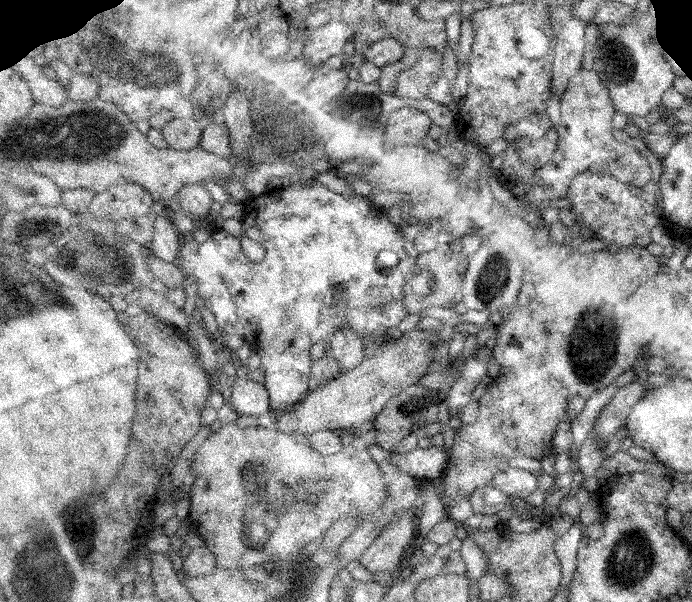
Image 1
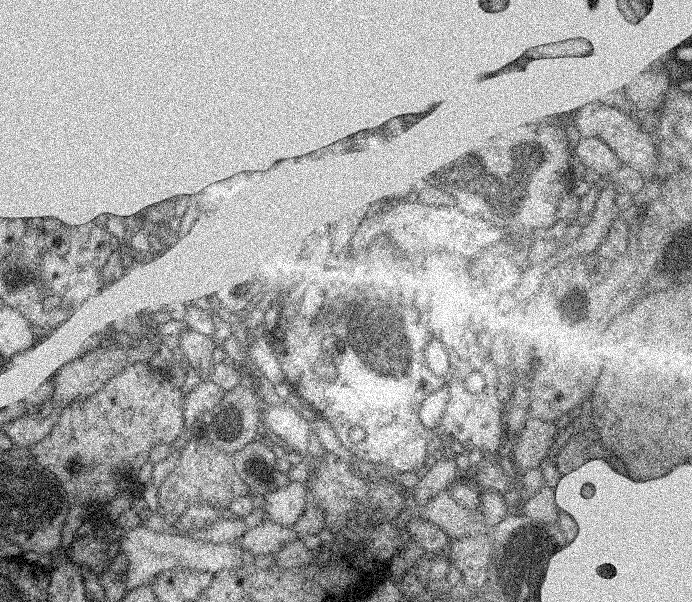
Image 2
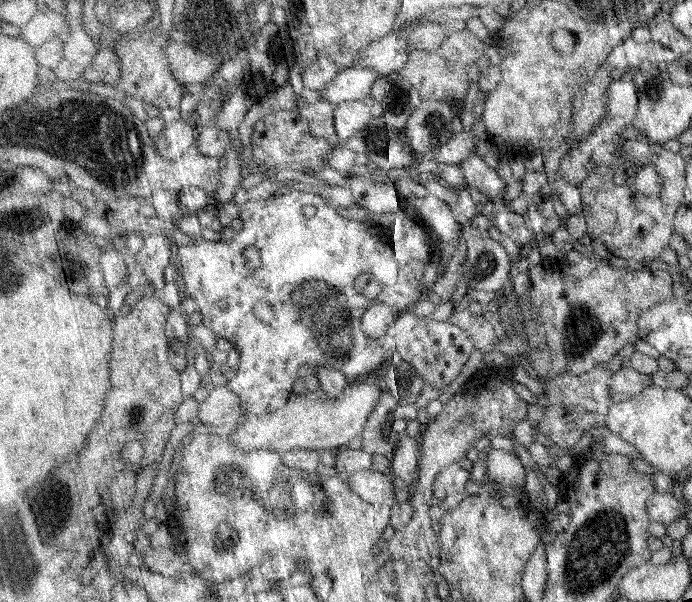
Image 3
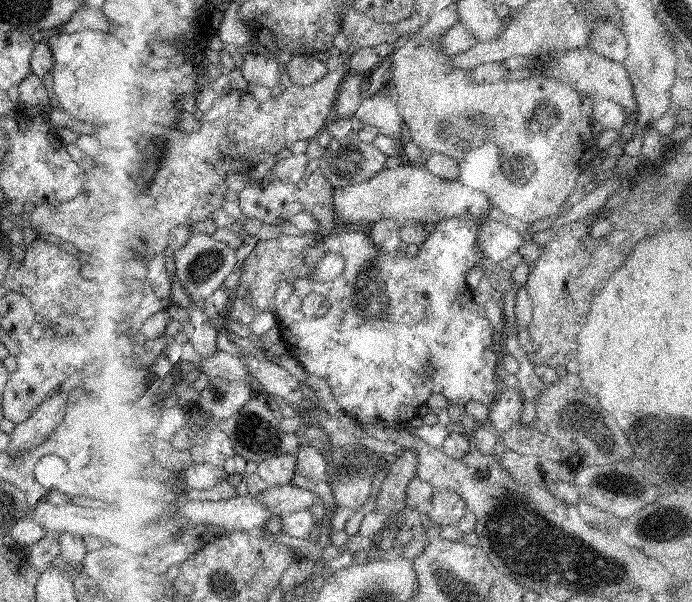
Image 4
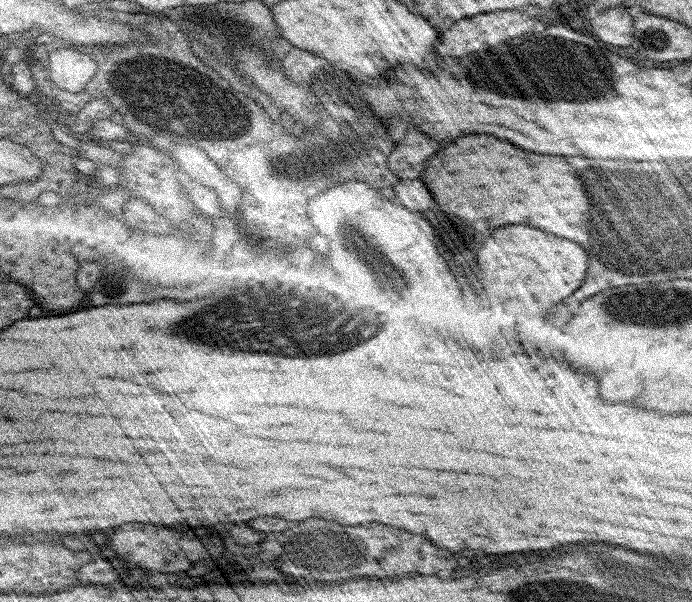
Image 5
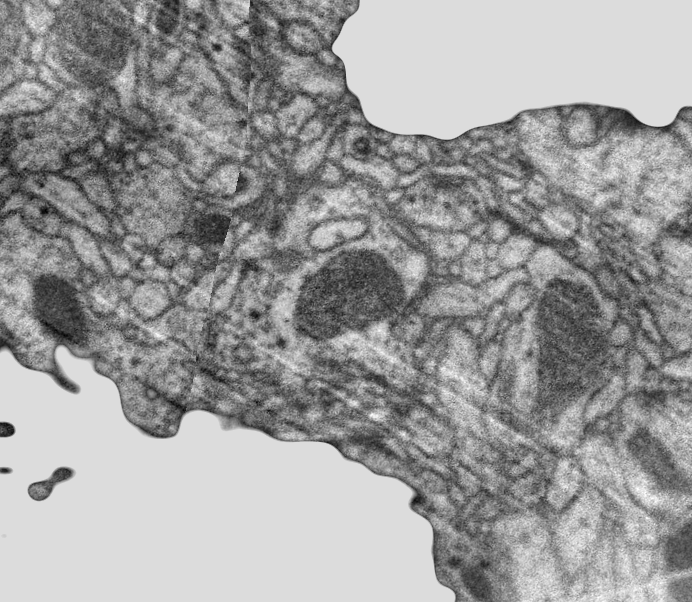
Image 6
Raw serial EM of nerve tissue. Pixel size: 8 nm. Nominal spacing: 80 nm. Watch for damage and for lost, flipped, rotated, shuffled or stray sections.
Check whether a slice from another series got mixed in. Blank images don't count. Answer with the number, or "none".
5

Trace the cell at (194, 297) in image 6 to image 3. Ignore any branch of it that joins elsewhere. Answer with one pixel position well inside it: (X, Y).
(381, 197)

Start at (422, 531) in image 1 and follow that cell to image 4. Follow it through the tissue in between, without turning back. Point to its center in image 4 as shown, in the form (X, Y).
(350, 103)

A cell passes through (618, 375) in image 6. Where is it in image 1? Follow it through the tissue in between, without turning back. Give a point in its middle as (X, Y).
(364, 597)

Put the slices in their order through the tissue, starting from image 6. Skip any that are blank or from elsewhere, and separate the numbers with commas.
6, 2, 3, 4, 1

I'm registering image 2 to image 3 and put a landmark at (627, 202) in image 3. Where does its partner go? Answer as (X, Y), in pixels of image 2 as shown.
(62, 270)

